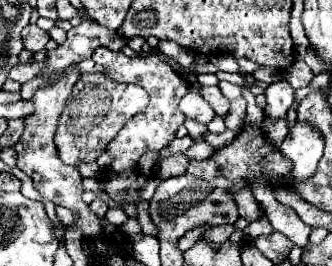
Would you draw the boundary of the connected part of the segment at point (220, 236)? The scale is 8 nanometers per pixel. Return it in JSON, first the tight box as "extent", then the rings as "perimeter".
{"extent":[203,224,235,246],"perimeter":[[[233,224],[215,226],[215,228],[211,228],[207,234],[203,234],[203,238],[205,238],[205,240],[209,240],[209,242],[213,242],[215,246],[219,246],[219,244],[223,244],[223,242],[233,234],[233,230],[235,230],[235,226],[233,226]]]}

